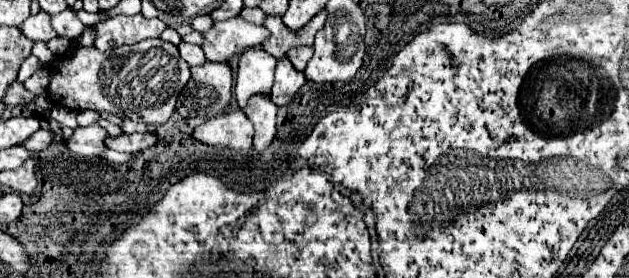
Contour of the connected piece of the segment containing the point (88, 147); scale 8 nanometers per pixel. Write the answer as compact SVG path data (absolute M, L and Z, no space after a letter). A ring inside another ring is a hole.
M91 124L87 128L75 128L73 136L65 144L73 154L93 158L93 156L101 156L107 150L105 146L107 136L109 132L103 126Z

